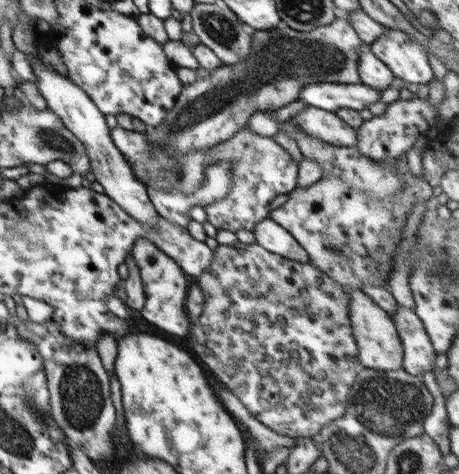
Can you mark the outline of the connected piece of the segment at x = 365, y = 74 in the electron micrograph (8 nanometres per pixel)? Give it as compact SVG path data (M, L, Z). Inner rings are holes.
M361 44L360 50L358 74L361 81L382 93L391 86L394 77L393 72L372 53L368 44Z

